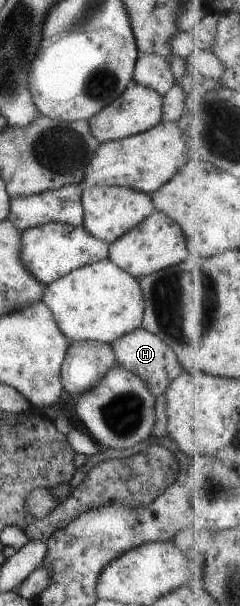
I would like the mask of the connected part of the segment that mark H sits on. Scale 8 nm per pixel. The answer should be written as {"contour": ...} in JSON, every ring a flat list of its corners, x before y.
{"contour":[[143,327,122,336,111,344,117,361,116,366,130,370,134,375,142,378,147,384,153,396,160,399,164,397,170,384,183,374,183,367,177,360,177,355,156,334,146,331]]}

